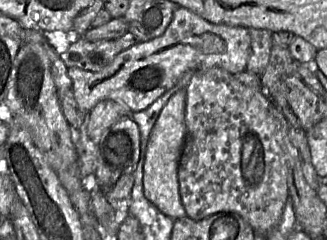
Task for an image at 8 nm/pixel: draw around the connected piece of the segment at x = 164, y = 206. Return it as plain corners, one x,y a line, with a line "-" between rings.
181,89
161,110
149,135
144,160
144,196
161,213
173,220
187,216
181,201
178,182
178,166
186,137
185,105
186,89

